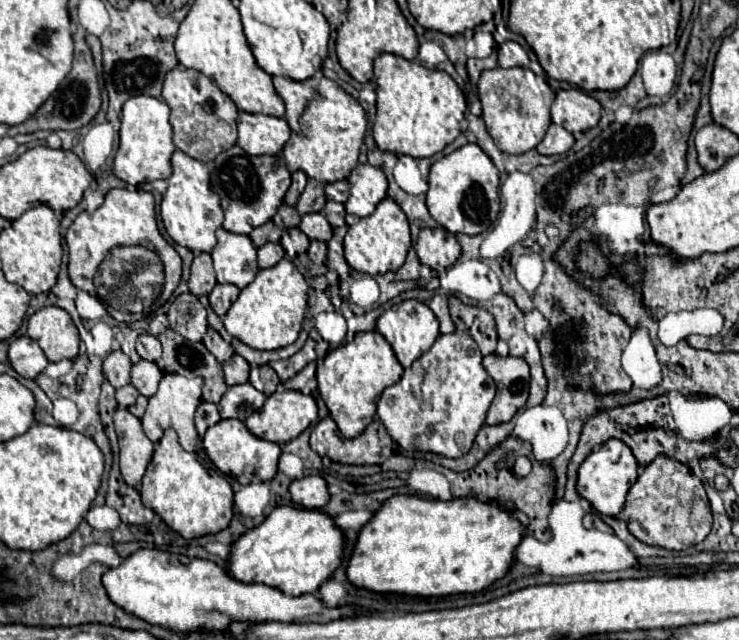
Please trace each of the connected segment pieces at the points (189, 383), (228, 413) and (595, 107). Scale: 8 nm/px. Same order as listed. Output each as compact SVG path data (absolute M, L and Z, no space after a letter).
M166 373L162 377L160 387L150 397L148 407L146 407L146 413L142 417L144 433L146 433L146 437L152 443L158 443L162 439L164 429L172 427L178 433L178 441L180 441L180 445L186 451L198 451L198 439L200 437L198 437L198 431L196 431L196 425L194 425L194 413L196 413L196 407L202 403L202 383L204 383L202 377L188 379L188 377L174 375L174 373Z
M250 383L244 385L232 385L224 393L224 397L218 403L218 411L222 419L240 419L244 421L248 415L258 411L266 401L266 395L256 391Z
M580 89L558 91L552 105L552 121L570 133L588 131L598 125L602 107L596 99Z

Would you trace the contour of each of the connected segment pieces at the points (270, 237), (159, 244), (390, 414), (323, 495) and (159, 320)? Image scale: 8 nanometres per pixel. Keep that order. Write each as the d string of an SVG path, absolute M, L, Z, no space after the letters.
M272 221L256 227L252 233L250 233L250 239L256 247L262 247L264 243L270 243L270 241L280 241L282 237L282 229L276 227Z
M110 189L106 193L106 201L92 213L80 213L74 223L66 231L66 243L68 246L68 269L70 269L70 281L90 293L96 295L92 277L98 269L98 265L104 261L106 253L112 247L118 245L144 245L152 251L156 251L164 263L164 273L166 273L166 283L162 291L162 301L168 301L176 285L180 283L182 275L182 259L176 253L172 245L160 235L158 225L156 225L156 211L154 211L154 197L148 191L142 189Z
M450 333L440 335L436 343L416 359L410 367L408 375L402 375L398 383L388 387L378 401L378 419L388 429L388 435L406 451L428 451L444 457L462 457L470 451L478 429L484 425L486 411L494 399L496 385L490 375L482 367L482 353L470 335L466 333Z
M308 475L290 483L292 501L304 509L322 509L330 495L326 489L326 481L320 475Z
M154 315L154 317L150 319L150 329L148 329L148 333L160 335L160 333L166 331L166 329L168 329L168 319L166 319L166 315Z

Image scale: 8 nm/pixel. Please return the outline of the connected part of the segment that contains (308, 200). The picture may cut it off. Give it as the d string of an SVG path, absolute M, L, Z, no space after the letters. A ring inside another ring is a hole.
M308 179L308 185L304 189L304 193L300 195L296 209L300 215L306 213L314 213L314 211L322 211L326 205L326 193L324 193L324 185L316 179Z

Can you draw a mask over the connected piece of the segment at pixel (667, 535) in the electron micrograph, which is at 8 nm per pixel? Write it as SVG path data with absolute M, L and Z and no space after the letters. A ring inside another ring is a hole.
M658 455L640 471L638 481L630 487L624 505L624 521L638 541L670 551L682 551L704 541L712 527L712 513L704 485L694 477L690 467L666 455Z

